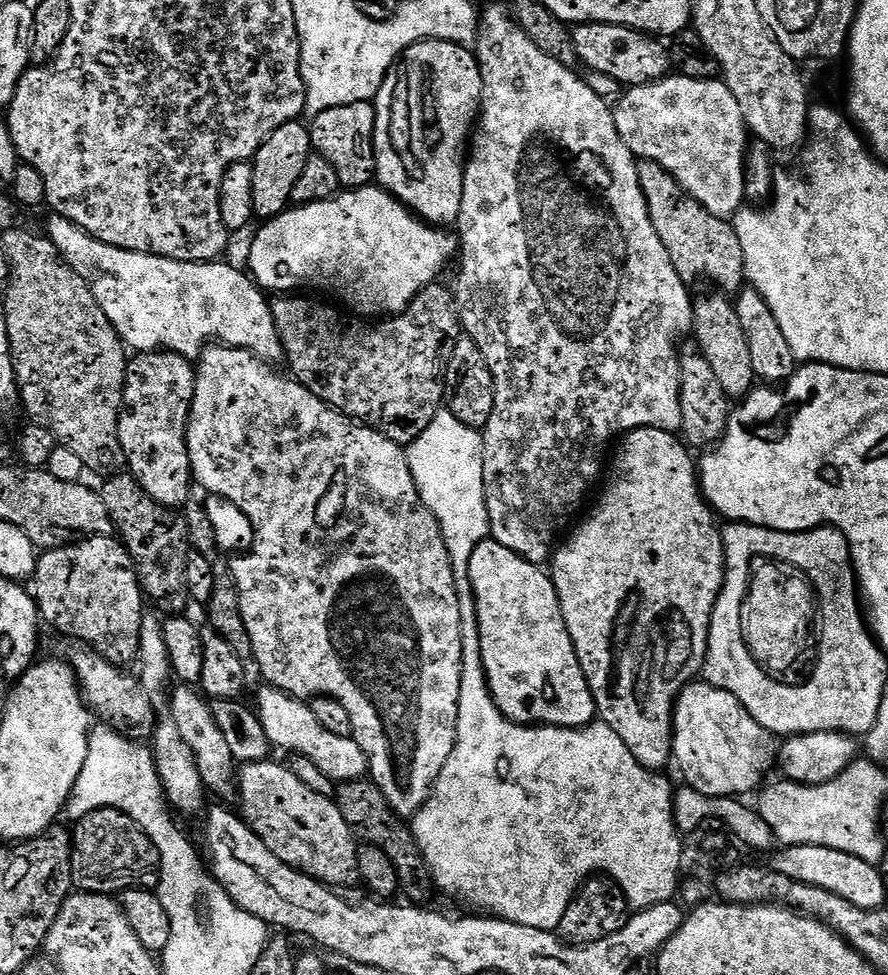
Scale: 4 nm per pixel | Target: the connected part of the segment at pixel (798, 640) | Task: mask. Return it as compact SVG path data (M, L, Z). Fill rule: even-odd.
M760 552L746 569L744 592L735 597L734 606L740 618L738 638L742 638L746 654L766 670L766 676L776 678L778 686L806 686L814 674L811 668L822 662L818 631L818 597L810 582L810 574L799 566L790 566L782 558L772 558Z

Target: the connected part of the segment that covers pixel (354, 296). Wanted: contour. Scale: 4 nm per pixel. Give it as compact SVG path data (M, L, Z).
M379 186L349 188L329 200L292 206L259 226L248 252L247 267L261 289L276 292L272 294L296 294L301 291L299 288L321 288L341 296L360 318L391 318L405 312L408 303L425 286L437 283L436 275L458 252L458 240L448 233L451 231L421 220L411 208Z

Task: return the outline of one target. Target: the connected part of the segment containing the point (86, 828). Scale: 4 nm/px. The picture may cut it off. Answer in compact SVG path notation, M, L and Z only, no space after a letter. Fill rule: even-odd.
M99 808L93 812L85 812L79 817L80 820L76 824L76 829L71 829L70 835L72 838L72 883L79 891L82 892L100 892L103 896L112 896L125 892L127 888L146 888L149 890L155 889L160 883L160 851L154 846L154 842L146 835L138 826L138 822L134 822L134 818L130 818L125 812L119 812L117 808Z

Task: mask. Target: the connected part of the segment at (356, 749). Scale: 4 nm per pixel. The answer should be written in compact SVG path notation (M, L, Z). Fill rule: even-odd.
M271 686L261 689L256 696L254 708L272 746L277 749L285 748L288 754L310 758L310 762L314 762L314 766L318 766L318 770L322 770L326 778L337 782L362 780L369 775L366 754L352 736L338 738L338 734L330 734L330 730L326 730L326 726L322 726L318 718L314 718L314 710L305 701L288 696Z

